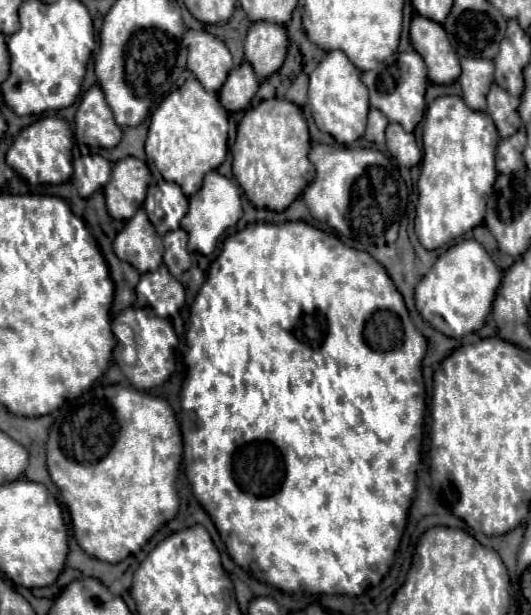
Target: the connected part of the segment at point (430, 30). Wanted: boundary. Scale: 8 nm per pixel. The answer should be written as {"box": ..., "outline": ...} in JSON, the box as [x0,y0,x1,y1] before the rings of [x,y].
{"box":[411,16,461,84],"outline":[[[415,16],[411,20],[411,44],[423,56],[427,78],[433,84],[451,84],[459,78],[461,66],[441,24]]]}

